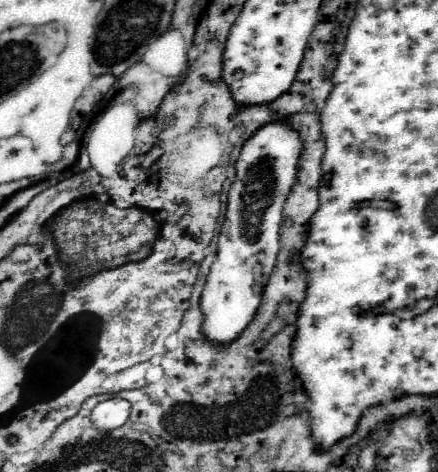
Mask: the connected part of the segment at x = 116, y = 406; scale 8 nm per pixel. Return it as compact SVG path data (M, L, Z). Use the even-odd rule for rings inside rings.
M105 400L105 402L99 402L93 412L91 412L91 422L97 430L101 432L109 432L109 430L115 430L119 426L123 426L129 418L129 412L131 412L131 406L129 402L125 400Z

